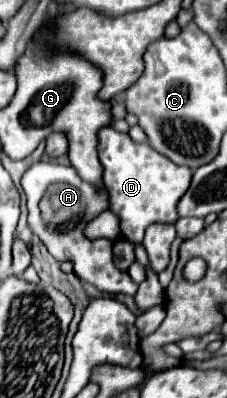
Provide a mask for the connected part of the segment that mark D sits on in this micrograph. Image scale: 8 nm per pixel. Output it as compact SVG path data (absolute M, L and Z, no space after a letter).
M103 127L99 131L99 149L97 151L99 151L99 161L103 165L103 183L109 189L111 211L121 217L121 231L123 231L125 239L129 239L133 243L141 243L145 229L149 225L153 225L153 223L171 223L173 225L179 219L177 203L189 189L189 183L193 177L193 171L189 167L167 161L167 157L163 157L155 149L151 149L149 143L133 143L127 133L119 133L113 127Z

